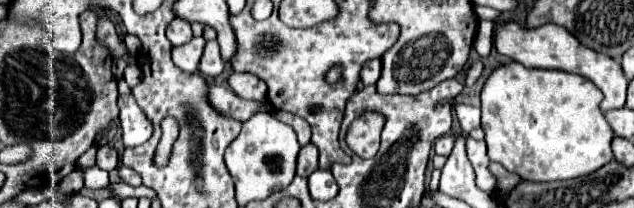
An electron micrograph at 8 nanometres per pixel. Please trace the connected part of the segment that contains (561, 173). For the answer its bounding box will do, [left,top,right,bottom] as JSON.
[480,62,614,182]

